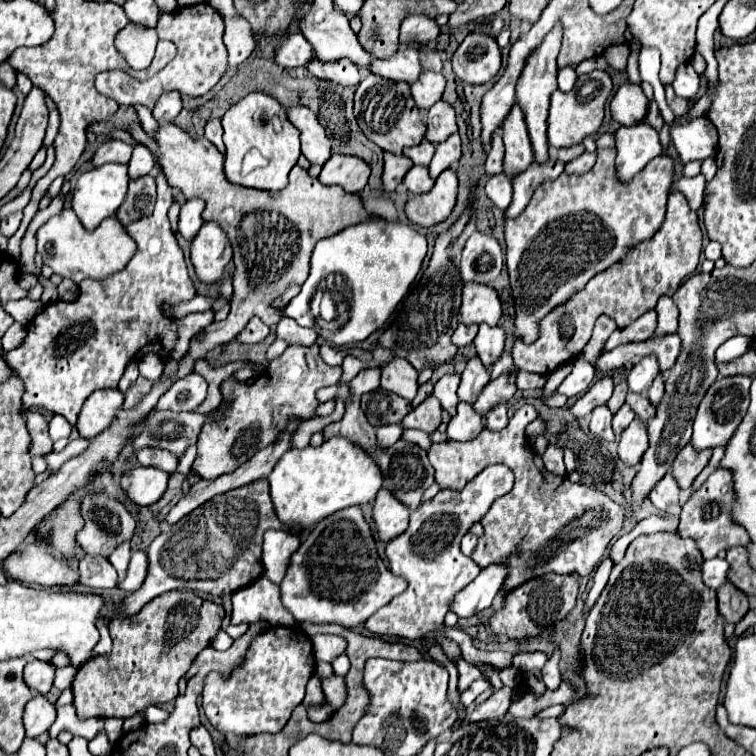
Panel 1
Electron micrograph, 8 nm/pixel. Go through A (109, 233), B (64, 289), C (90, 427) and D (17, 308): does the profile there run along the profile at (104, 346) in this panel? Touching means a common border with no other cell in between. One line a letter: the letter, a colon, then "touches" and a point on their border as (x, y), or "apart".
A: touches (119, 269)
B: touches (75, 299)
C: touches (88, 396)
D: touches (35, 316)

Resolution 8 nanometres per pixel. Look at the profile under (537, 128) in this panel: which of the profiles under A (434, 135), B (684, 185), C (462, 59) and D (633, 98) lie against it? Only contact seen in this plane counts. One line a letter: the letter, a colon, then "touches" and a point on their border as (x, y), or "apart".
A: apart
B: apart
C: apart
D: apart

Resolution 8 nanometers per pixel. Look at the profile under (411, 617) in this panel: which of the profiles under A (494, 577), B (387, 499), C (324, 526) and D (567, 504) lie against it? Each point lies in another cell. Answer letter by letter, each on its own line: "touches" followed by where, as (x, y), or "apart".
A: touches (461, 589)
B: touches (404, 530)
C: touches (395, 595)
D: touches (502, 495)

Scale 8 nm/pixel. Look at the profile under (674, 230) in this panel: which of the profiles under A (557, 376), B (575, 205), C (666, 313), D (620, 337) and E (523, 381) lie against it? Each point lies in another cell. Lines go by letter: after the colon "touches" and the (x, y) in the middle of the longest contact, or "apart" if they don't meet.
A: touches (560, 365)
B: touches (596, 274)
C: touches (659, 297)
D: touches (635, 320)
E: touches (531, 372)

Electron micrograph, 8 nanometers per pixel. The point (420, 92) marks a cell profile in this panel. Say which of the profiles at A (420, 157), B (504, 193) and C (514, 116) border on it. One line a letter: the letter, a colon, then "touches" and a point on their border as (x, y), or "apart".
A: apart
B: apart
C: apart

